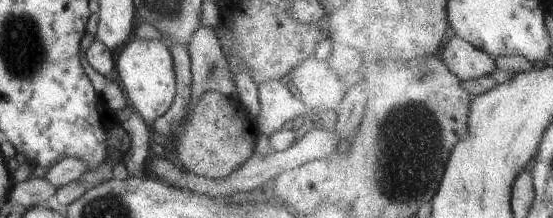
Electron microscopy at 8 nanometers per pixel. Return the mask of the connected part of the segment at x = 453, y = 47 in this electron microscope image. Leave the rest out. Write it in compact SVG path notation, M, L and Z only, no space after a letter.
M454 35L445 44L440 53L447 67L462 82L488 77L488 74L494 72L496 68L493 56L457 35Z

